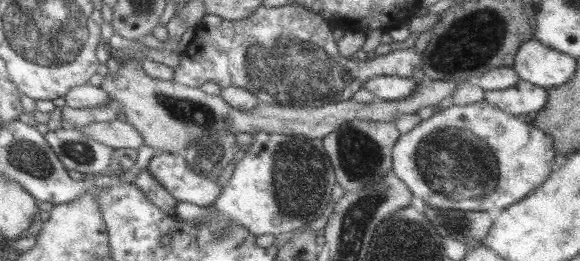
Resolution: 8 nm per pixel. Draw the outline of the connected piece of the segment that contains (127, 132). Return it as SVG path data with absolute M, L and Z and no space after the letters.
M127 120L106 122L94 122L78 128L82 133L93 137L100 143L112 147L113 149L130 148L139 150L146 145L144 136L134 125Z

